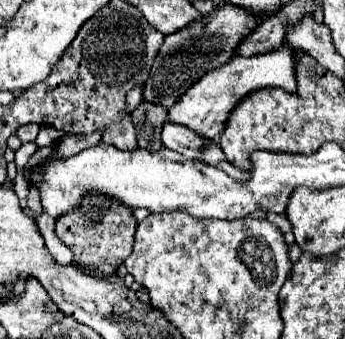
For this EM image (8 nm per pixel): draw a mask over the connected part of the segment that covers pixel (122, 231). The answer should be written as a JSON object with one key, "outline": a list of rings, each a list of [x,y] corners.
{"outline":[[[97,195],[91,199],[93,201],[89,201],[85,205],[85,213],[75,211],[75,213],[61,215],[57,219],[55,231],[57,231],[57,237],[73,251],[77,265],[91,267],[93,271],[101,271],[103,275],[111,275],[113,271],[117,271],[121,261],[125,261],[125,257],[131,253],[133,231],[127,229],[125,217],[133,217],[133,213],[131,213],[131,209],[121,205],[119,201],[113,201],[105,195]]]}

